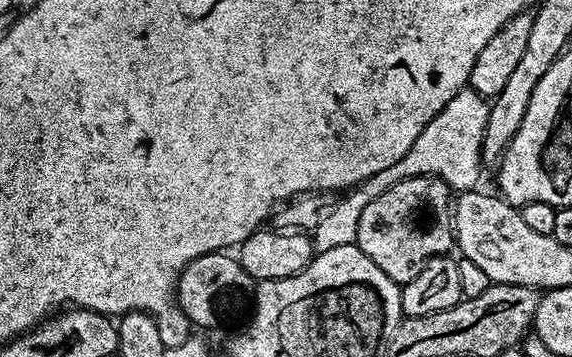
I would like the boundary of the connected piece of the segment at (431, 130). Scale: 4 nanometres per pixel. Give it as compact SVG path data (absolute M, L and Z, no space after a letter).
M465 88L425 126L421 136L417 136L414 141L413 148L397 164L377 172L369 179L370 185L386 188L400 183L401 180L435 177L442 179L452 191L459 194L476 189L480 185L479 180L483 172L480 148L489 110L490 105L486 99L480 97L475 90Z

